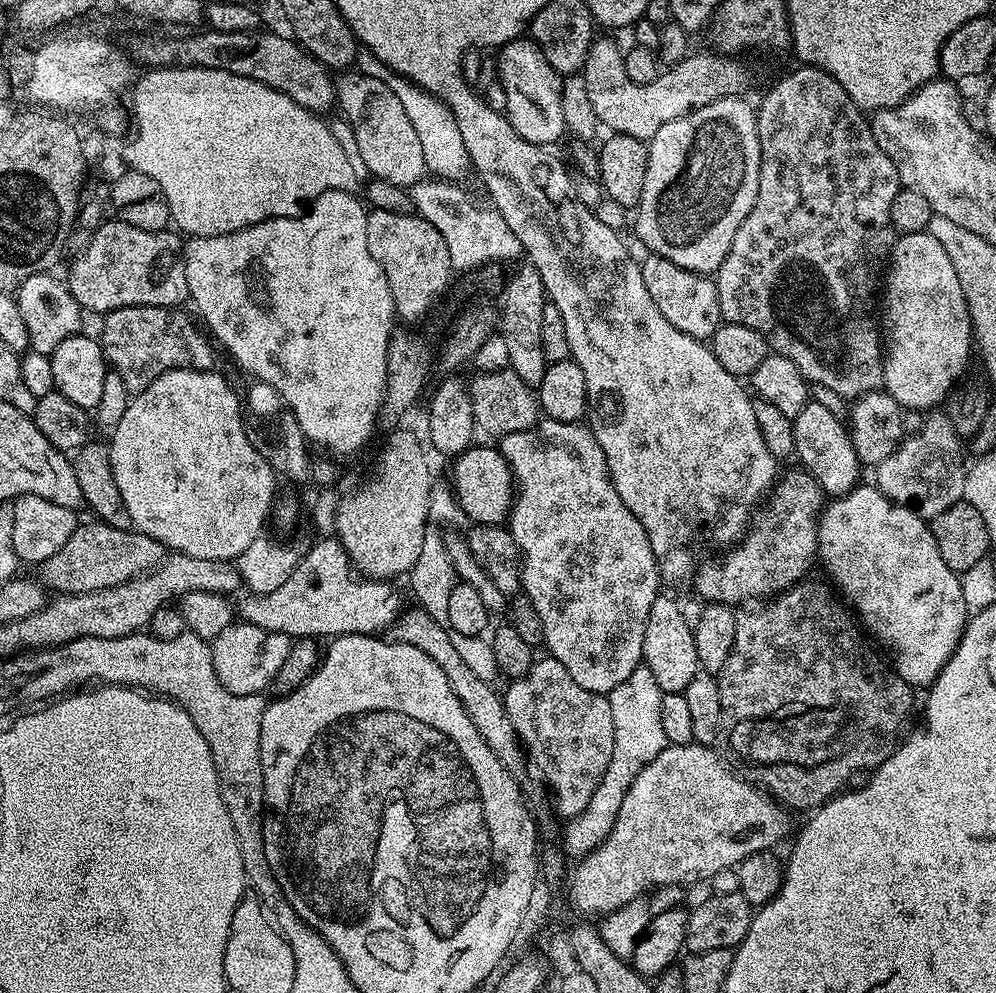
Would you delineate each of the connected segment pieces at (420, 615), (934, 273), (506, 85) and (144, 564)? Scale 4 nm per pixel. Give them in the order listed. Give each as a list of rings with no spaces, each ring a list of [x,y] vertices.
[[[412,606],[409,612],[407,610],[400,612],[398,622],[392,624],[390,628],[390,636],[393,641],[414,646],[414,650],[422,650],[422,654],[430,654],[430,658],[434,658],[434,663],[442,670],[442,674],[446,674],[450,682],[450,690],[458,694],[458,702],[462,702],[466,714],[470,714],[470,722],[474,722],[474,730],[482,734],[486,746],[494,750],[498,762],[502,762],[502,766],[510,775],[517,778],[523,777],[526,753],[514,726],[510,726],[510,718],[504,709],[501,693],[495,692],[489,681],[476,677],[467,668],[462,657],[458,655],[458,650],[450,642],[449,629],[445,625],[434,622],[434,618],[430,618],[430,614],[426,614],[424,608]]]
[[[926,230],[923,232],[905,232],[903,235],[897,239],[896,243],[892,246],[892,255],[886,265],[886,275],[882,280],[882,355],[884,357],[884,387],[883,391],[889,392],[894,398],[894,402],[898,402],[900,407],[905,410],[911,410],[911,408],[932,408],[937,404],[937,406],[943,405],[947,401],[948,395],[952,393],[953,388],[956,387],[958,381],[965,375],[964,367],[968,364],[968,355],[974,352],[974,333],[972,331],[972,319],[968,313],[968,303],[966,298],[962,294],[962,284],[958,282],[958,274],[954,274],[954,265],[950,263],[950,258],[946,254],[946,250],[942,250],[942,242],[938,242],[938,238],[934,238]]]
[[[530,38],[511,40],[499,49],[498,55],[496,76],[506,92],[504,112],[510,126],[514,126],[526,142],[552,146],[566,132],[562,116],[562,77],[550,66],[550,62],[546,62],[542,50]]]
[[[103,522],[91,523],[77,523],[74,534],[70,534],[70,542],[39,564],[38,579],[45,589],[65,596],[90,594],[94,590],[106,590],[110,586],[130,582],[145,572],[151,572],[164,561],[164,544],[150,538],[150,534],[142,534],[132,528],[115,528]]]

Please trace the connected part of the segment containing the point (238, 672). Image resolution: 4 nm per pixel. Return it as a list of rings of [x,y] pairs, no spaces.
[[[241,620],[235,621],[211,641],[215,676],[223,688],[232,694],[240,697],[259,695],[275,679],[293,643],[293,637],[285,633],[268,631]]]

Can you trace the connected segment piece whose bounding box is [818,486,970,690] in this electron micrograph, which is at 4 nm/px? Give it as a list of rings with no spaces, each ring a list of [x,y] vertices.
[[[857,486],[854,491],[847,492],[844,496],[837,496],[831,502],[825,503],[820,513],[820,529],[818,530],[818,542],[820,543],[820,547],[818,549],[818,560],[821,565],[824,563],[825,570],[832,575],[833,581],[831,580],[831,583],[838,589],[839,595],[851,605],[854,612],[854,607],[856,607],[857,613],[855,612],[855,615],[859,617],[862,624],[862,619],[864,619],[865,625],[863,624],[863,627],[867,629],[869,633],[872,631],[873,634],[892,651],[892,656],[896,659],[896,661],[894,661],[896,673],[903,678],[906,683],[911,684],[913,689],[920,690],[921,688],[921,690],[924,690],[938,678],[938,674],[944,669],[946,662],[954,654],[954,650],[960,644],[960,639],[964,633],[964,626],[970,619],[970,611],[962,596],[962,586],[960,585],[961,577],[954,570],[950,570],[950,566],[946,566],[946,562],[942,562],[942,554],[938,554],[938,542],[934,542],[934,534],[932,533],[929,521],[925,519],[925,517],[918,515],[913,508],[896,504],[893,500],[885,500],[883,498],[875,499],[876,500],[872,500],[871,494],[864,489],[864,486]]]

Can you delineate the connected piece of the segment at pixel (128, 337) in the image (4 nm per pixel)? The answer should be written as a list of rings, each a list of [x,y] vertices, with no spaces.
[[[126,306],[103,317],[104,329],[98,332],[100,347],[104,350],[104,358],[111,371],[117,372],[122,382],[126,382],[129,394],[146,390],[154,378],[171,368],[212,370],[217,367],[217,349],[213,341],[201,331],[195,319],[192,321],[186,313],[180,311],[184,310],[176,306]]]

